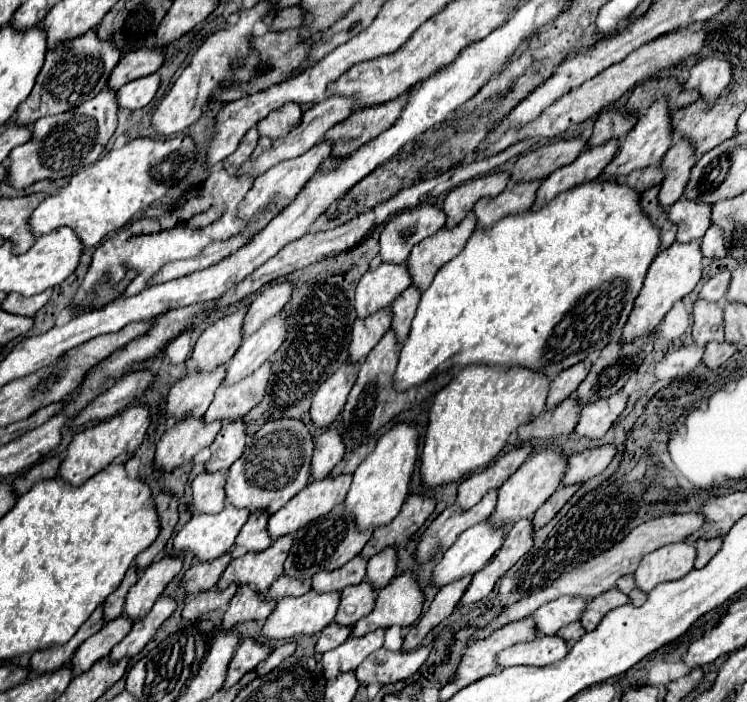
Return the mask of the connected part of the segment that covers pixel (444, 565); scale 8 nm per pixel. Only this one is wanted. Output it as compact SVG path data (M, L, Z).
M482 521L476 527L466 529L434 565L432 585L442 587L466 575L478 573L498 553L502 541L504 531L492 529L488 521Z

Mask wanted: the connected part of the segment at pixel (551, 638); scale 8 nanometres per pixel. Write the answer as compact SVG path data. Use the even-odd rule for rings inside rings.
M542 635L532 641L518 643L514 647L504 649L498 655L498 663L502 667L510 665L550 665L560 661L568 653L568 643L558 635Z

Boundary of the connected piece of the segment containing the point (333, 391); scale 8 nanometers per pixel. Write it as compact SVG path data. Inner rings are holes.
M344 363L314 393L312 407L310 407L310 419L316 429L328 427L338 417L338 413L342 411L342 407L346 403L350 389L352 389L352 383L356 381L356 375L358 375L356 365Z

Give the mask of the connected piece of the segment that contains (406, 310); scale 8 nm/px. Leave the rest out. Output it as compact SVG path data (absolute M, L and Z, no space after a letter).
M408 287L400 293L400 297L392 303L392 331L396 333L396 343L404 343L410 333L410 323L414 319L416 307L420 303L420 291L416 287Z

